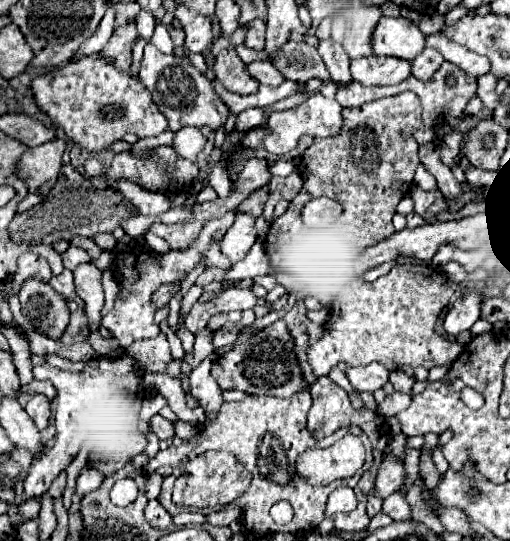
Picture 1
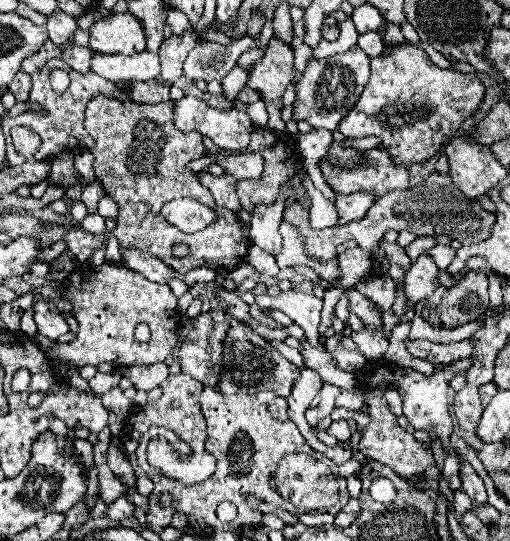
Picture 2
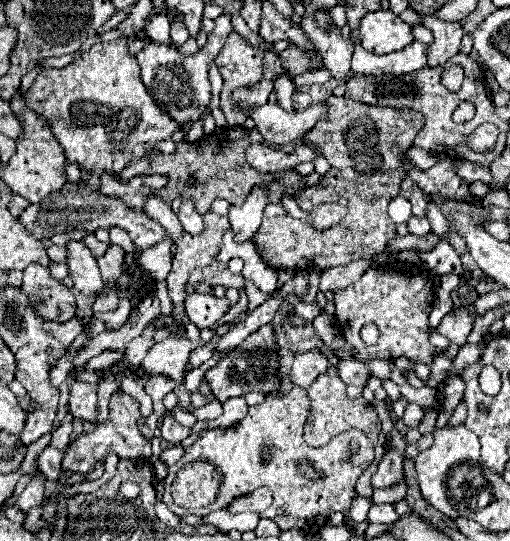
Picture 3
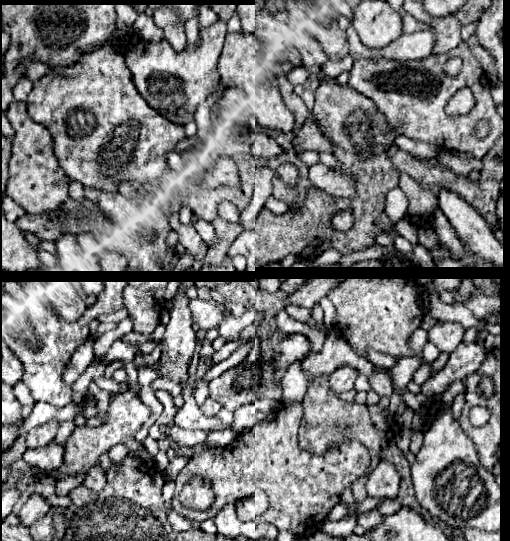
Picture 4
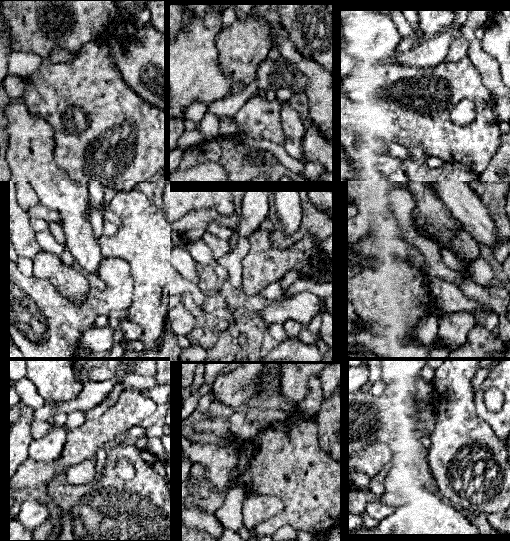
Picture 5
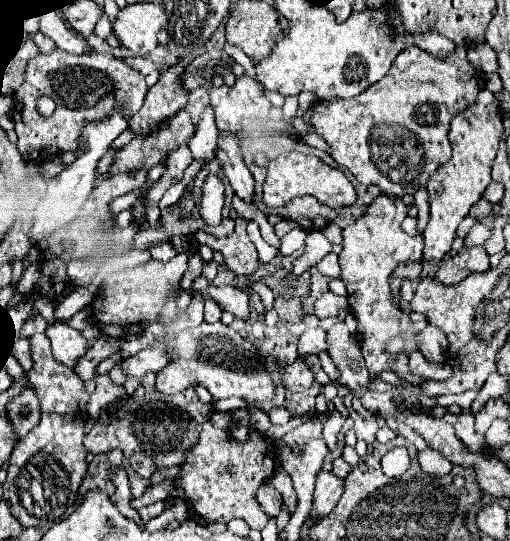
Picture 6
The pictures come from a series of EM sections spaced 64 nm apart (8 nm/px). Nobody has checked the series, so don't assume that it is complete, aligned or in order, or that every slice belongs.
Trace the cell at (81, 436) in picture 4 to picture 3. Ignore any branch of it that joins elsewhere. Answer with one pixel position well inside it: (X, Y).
(121, 434)

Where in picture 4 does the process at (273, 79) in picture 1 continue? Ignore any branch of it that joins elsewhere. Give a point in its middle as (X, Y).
(292, 101)

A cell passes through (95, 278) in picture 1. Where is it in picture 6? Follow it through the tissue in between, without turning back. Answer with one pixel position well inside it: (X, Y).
(474, 134)

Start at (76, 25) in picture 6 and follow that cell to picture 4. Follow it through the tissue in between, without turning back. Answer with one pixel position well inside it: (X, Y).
(444, 5)

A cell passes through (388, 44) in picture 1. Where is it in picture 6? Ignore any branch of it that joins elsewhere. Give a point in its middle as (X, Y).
(135, 27)

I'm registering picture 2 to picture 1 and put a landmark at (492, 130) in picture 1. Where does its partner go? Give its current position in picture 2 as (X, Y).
(17, 130)

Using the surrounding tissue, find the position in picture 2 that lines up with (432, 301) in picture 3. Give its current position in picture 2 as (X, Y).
(77, 301)

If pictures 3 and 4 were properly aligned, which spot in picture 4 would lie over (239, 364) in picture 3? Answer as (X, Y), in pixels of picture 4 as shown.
(245, 371)

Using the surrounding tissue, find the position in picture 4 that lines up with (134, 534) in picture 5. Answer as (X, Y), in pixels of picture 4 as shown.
(130, 538)

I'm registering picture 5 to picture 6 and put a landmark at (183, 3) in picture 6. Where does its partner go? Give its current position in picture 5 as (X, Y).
(318, 12)

